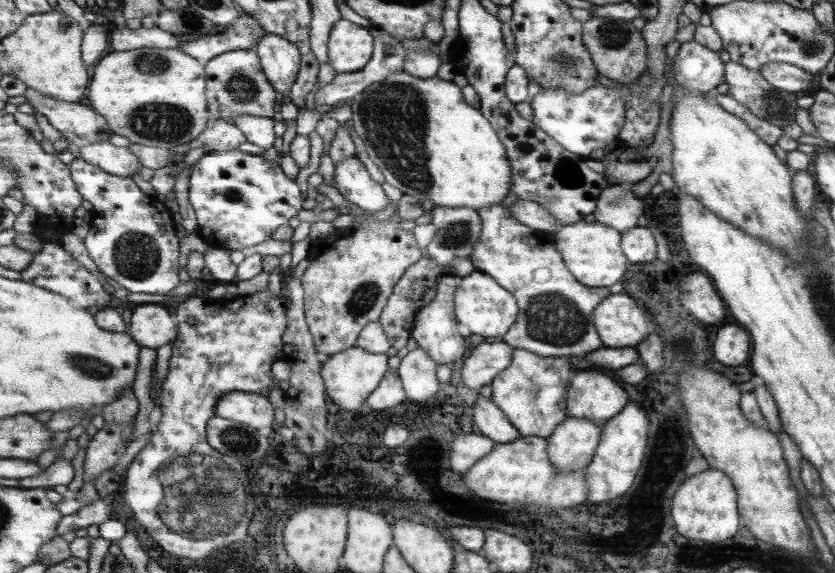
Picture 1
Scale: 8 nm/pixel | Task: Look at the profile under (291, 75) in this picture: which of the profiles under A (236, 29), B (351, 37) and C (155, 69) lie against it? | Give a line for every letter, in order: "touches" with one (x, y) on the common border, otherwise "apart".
A: touches (258, 41)
B: apart
C: apart

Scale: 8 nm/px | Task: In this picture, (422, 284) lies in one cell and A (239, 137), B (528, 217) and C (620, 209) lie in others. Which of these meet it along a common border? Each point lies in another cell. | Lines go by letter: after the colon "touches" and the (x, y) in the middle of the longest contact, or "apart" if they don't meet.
A: apart
B: apart
C: apart

